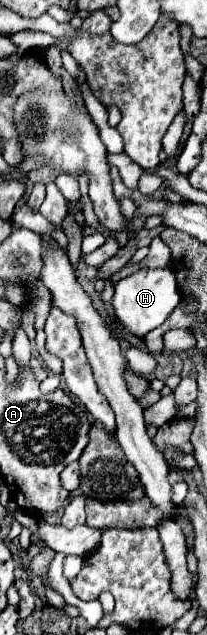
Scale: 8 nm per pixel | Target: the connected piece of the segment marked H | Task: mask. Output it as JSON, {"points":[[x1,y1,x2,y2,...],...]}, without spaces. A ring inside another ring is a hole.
{"points":[[170,268,164,270,138,270,132,276,122,278,114,284,112,312,116,320,134,336,144,338,150,330,164,324,170,312,182,302,182,294,178,292,176,276]]}

